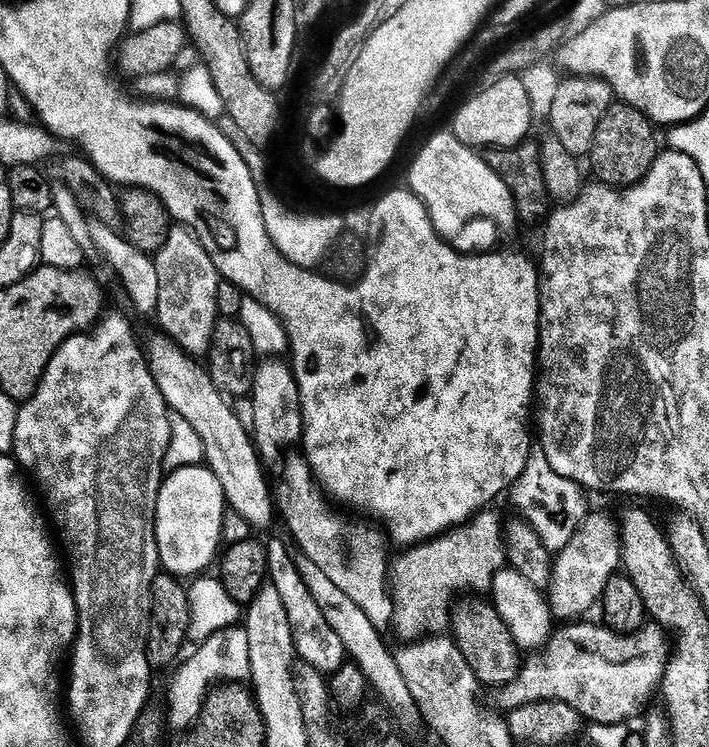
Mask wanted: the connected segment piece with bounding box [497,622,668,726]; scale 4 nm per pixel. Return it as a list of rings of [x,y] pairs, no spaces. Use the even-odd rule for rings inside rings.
[[[568,622],[561,625],[562,628],[557,627],[550,644],[562,650],[560,660],[563,667],[554,666],[552,675],[548,673],[546,666],[530,668],[521,673],[497,693],[501,704],[499,707],[503,711],[511,712],[528,704],[559,701],[576,709],[587,723],[600,726],[625,725],[629,723],[628,720],[640,715],[650,696],[659,689],[666,674],[665,667],[610,669],[602,666],[622,666],[666,651],[667,632],[655,622],[645,623],[643,629],[630,635],[617,633],[602,624],[596,626],[588,623]],[[588,694],[592,694],[592,714],[586,715],[580,704],[586,702]],[[598,710],[602,716],[601,722]]]

